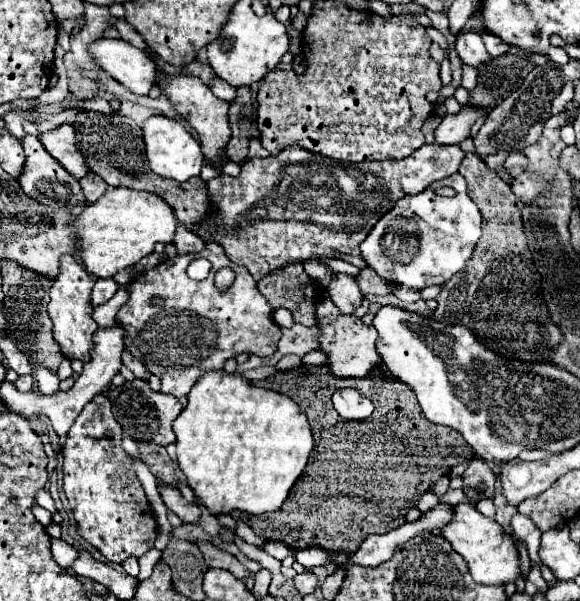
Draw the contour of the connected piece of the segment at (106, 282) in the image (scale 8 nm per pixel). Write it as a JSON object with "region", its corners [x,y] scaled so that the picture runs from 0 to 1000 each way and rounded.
{"region":[[[188,461],[188,464],[167,464],[167,471],[160,478],[160,488],[157,488],[157,504],[167,511],[167,507],[188,501],[198,491],[202,481],[205,481],[205,474],[198,471],[195,461]]]}

